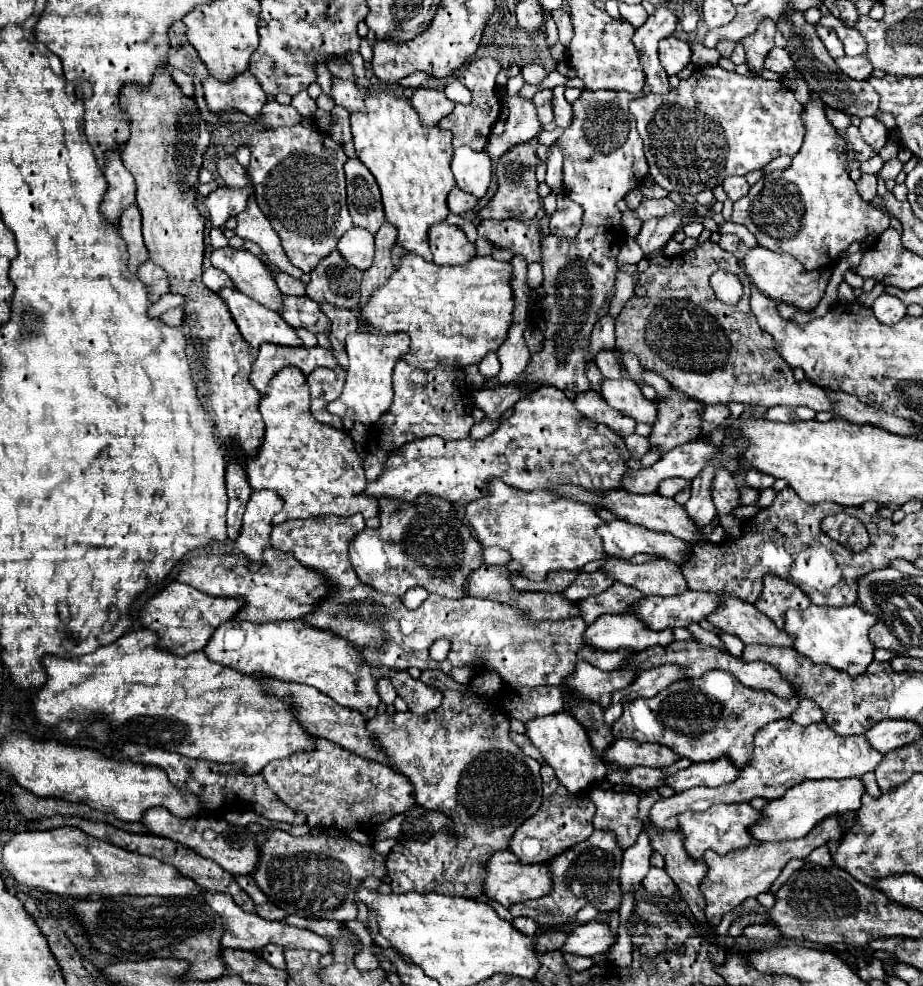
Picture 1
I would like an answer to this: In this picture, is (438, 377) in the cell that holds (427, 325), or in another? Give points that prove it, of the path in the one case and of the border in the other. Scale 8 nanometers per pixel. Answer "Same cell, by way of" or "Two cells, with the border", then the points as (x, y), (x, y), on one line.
Two cells, with the border (404, 359), (409, 366), (419, 370), (432, 370), (440, 365), (456, 366), (458, 369), (463, 369)

